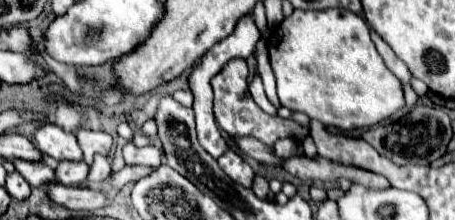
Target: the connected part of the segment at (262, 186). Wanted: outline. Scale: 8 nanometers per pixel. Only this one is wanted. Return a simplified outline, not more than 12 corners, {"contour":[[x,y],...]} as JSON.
{"contour":[[255,174],[252,190],[260,199],[272,198],[268,181]]}

